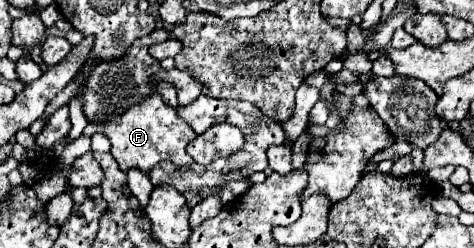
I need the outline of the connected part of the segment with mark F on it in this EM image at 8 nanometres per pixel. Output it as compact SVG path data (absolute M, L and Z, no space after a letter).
M158 92L130 106L128 112L110 116L104 124L104 134L110 138L112 144L110 154L116 158L120 170L124 172L130 168L138 168L146 174L162 160L170 160L172 164L184 168L194 162L192 156L186 152L186 146L196 138L196 134L192 132L192 128L188 128L188 124L184 124L184 120L176 116L174 108L168 108L168 104L160 100Z

